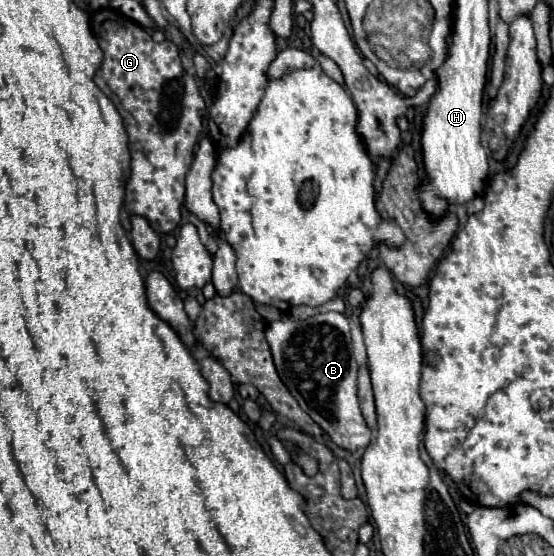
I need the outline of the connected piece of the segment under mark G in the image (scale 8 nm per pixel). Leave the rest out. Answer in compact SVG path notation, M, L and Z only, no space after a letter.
M126 16L104 20L94 34L104 52L104 62L94 76L94 82L114 102L116 110L124 118L124 128L130 138L128 146L132 154L132 174L126 184L126 192L132 196L132 202L126 202L126 208L132 214L146 216L156 232L172 232L182 220L186 174L190 168L184 156L176 152L176 144L184 134L184 130L190 130L190 136L200 136L202 114L206 108L204 100L200 96L196 80L182 68L180 52L174 42L162 42L162 44L154 42L140 24L128 20Z

